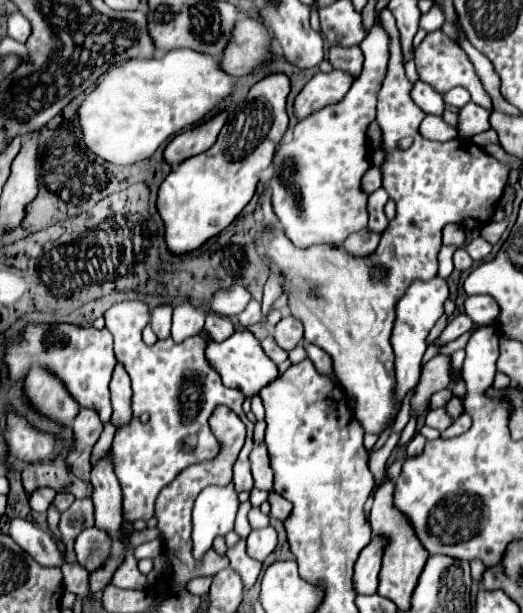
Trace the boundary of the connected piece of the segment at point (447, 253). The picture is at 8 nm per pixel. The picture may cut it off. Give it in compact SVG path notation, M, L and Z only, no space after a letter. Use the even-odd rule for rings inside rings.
M443 245L441 247L441 251L439 251L439 273L437 273L439 277L447 279L451 275L451 271L453 271L453 253L457 249L465 249L465 245L463 247L455 247L455 245Z

